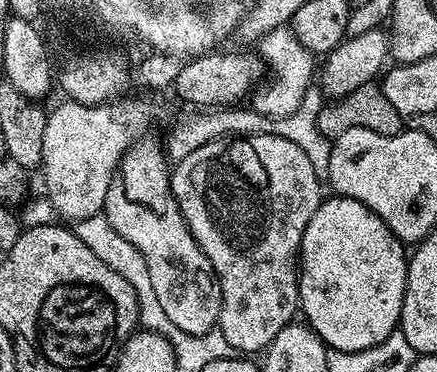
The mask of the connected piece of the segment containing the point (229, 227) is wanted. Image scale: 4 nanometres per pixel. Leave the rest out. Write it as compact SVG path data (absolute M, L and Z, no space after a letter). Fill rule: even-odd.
M269 132L210 140L207 144L202 144L197 150L193 150L193 154L189 154L189 158L178 161L174 165L171 172L171 193L175 195L175 201L179 203L183 217L187 220L188 230L199 243L201 251L207 255L211 269L215 271L215 279L219 282L219 292L223 296L223 307L219 309L217 328L222 332L225 341L229 342L229 345L235 346L240 354L255 354L251 352L259 352L262 348L269 347L274 340L276 343L283 335L283 327L296 319L297 309L300 307L299 247L301 246L301 238L305 234L305 226L309 224L309 218L313 216L317 206L321 203L318 175L320 176L320 173L317 171L315 163L301 150L301 146L297 146L297 142L289 142L289 138L272 136ZM279 179L288 180L291 184L283 184L278 188Z

